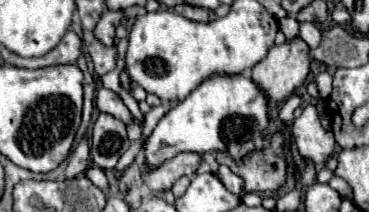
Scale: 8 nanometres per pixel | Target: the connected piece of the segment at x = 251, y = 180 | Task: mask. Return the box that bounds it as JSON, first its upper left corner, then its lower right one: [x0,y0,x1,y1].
[216,132,286,192]

